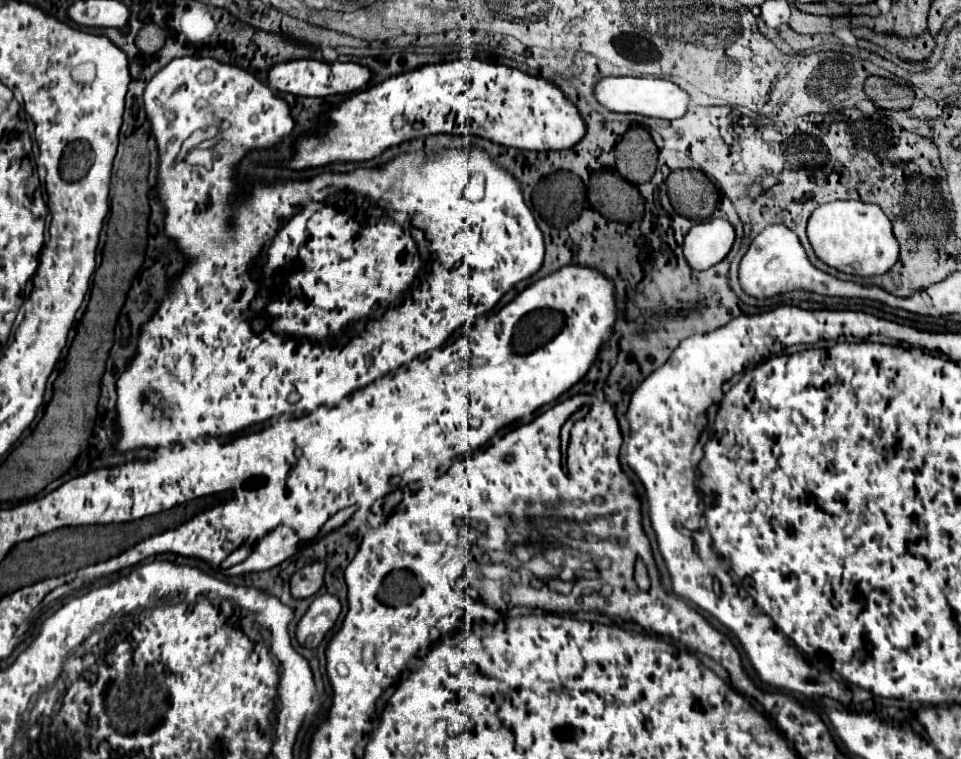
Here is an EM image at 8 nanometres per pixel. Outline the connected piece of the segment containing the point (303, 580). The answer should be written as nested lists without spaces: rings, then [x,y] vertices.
[[[313,563],[307,565],[291,575],[291,595],[295,599],[305,599],[315,595],[321,585],[323,585],[323,573],[325,573],[325,563]]]

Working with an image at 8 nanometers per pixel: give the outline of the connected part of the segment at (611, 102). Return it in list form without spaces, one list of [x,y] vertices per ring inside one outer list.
[[[603,77],[595,83],[593,95],[597,103],[613,113],[635,113],[655,119],[683,117],[689,105],[689,95],[675,83],[655,77]]]

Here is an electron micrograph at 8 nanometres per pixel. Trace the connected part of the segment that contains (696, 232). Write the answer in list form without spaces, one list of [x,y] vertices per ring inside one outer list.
[[[707,219],[693,225],[683,241],[683,255],[691,269],[705,271],[727,257],[735,229],[725,219]]]

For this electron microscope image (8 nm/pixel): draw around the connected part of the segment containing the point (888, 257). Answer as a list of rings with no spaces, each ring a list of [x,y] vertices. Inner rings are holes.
[[[833,201],[817,207],[809,217],[807,237],[819,261],[859,277],[883,275],[899,259],[899,243],[893,235],[891,221],[879,205],[863,201]]]

